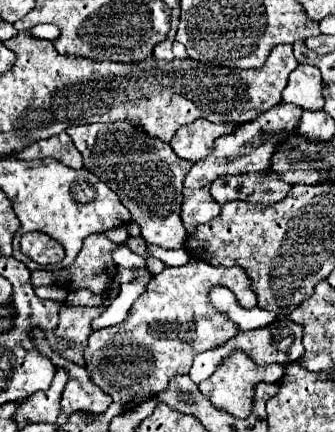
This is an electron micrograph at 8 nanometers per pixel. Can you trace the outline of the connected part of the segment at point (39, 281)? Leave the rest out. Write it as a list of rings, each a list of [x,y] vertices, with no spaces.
[[[90,235],[70,269],[50,273],[32,271],[32,285],[56,285],[68,293],[76,289],[104,291],[104,287],[100,287],[100,275],[106,275],[108,281],[112,281],[116,275],[116,263],[112,259],[114,249],[118,249],[118,245],[104,235]]]

